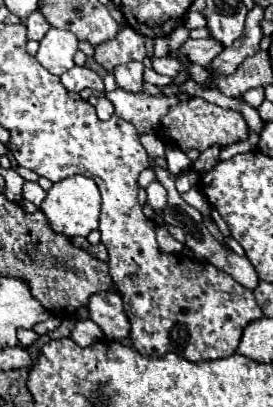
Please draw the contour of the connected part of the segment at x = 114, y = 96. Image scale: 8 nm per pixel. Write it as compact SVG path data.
M116 88L114 92L104 92L104 96L114 104L116 116L134 124L138 134L156 132L160 124L160 116L164 116L172 104L180 100L188 100L184 92L166 98L166 96L150 96L150 94L130 94L120 88Z

